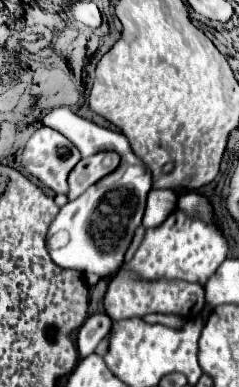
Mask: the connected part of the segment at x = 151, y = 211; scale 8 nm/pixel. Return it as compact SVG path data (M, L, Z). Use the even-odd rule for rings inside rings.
M151 189L147 195L147 207L143 215L145 227L157 227L177 207L177 193L173 189Z

